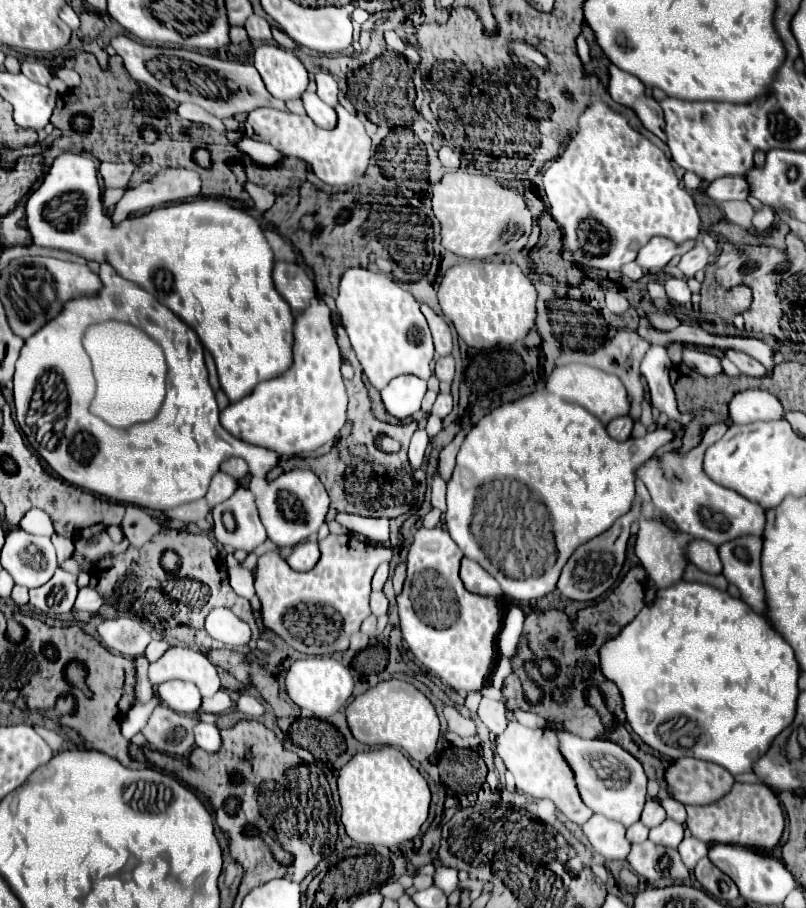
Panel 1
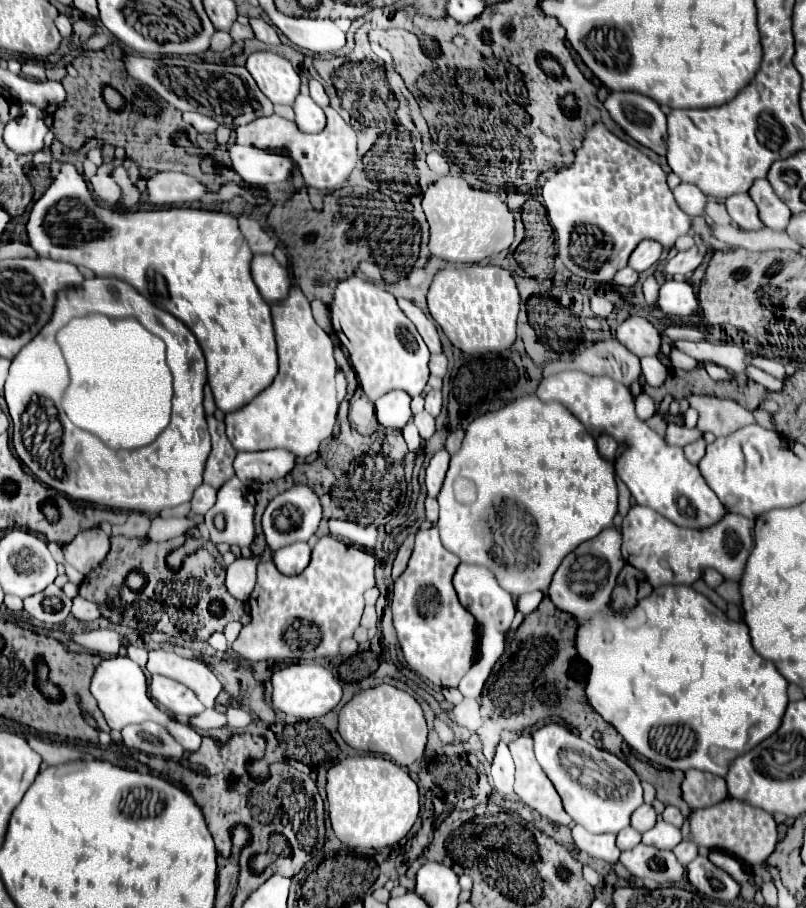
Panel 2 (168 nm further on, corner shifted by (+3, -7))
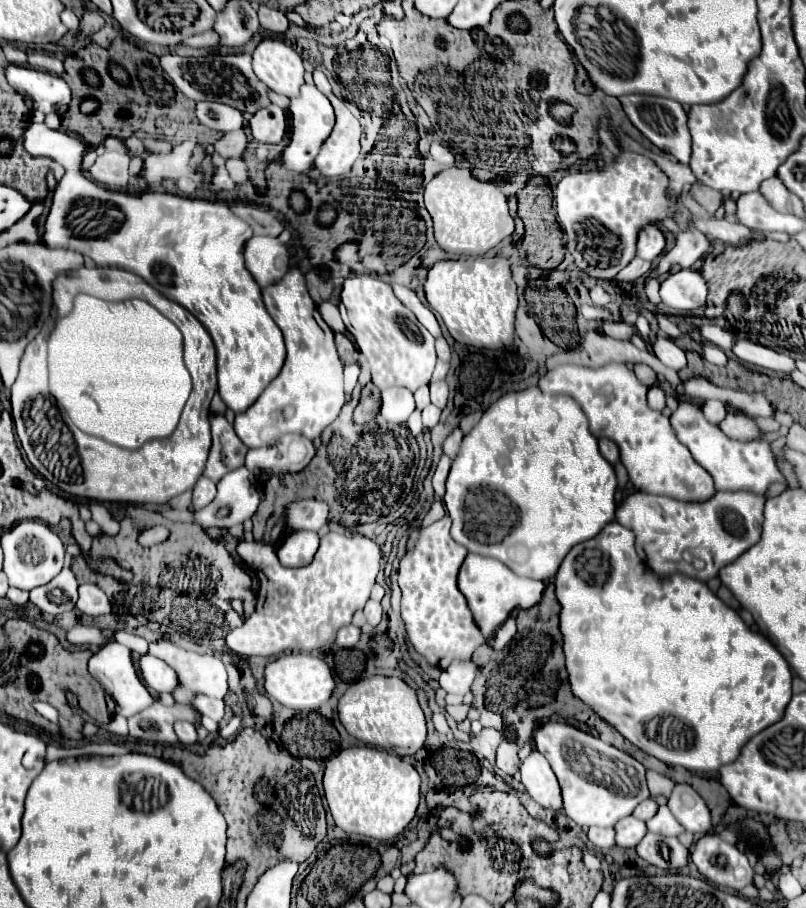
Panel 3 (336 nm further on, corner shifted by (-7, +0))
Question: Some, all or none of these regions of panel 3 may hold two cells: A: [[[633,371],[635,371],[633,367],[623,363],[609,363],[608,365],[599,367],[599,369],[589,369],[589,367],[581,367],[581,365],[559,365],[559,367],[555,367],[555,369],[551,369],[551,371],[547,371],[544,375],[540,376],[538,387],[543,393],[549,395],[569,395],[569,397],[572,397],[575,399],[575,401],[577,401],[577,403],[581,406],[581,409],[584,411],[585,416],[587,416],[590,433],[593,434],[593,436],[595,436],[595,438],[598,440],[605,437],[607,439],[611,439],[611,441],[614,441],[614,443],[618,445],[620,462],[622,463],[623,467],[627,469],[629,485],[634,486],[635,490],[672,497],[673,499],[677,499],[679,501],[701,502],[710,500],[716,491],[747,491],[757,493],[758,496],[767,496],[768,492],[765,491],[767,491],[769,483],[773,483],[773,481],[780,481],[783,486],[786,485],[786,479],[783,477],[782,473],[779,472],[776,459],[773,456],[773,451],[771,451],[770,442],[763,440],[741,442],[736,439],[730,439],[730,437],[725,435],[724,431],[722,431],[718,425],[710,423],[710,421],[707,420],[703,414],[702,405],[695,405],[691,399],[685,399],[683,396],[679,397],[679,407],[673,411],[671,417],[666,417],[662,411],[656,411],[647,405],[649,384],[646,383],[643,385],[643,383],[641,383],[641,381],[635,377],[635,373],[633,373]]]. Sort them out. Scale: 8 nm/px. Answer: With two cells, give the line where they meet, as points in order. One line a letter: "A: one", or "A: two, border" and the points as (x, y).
A: two, border (670, 417), (669, 422), (675, 437), (686, 447), (690, 456), (710, 476), (716, 490)

